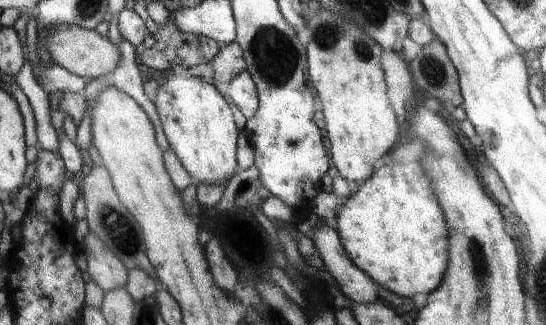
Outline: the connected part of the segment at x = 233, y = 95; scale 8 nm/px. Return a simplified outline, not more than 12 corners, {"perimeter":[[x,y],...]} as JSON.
{"perimeter":[[247,70],[228,81],[228,99],[246,119],[260,109],[253,77]]}

